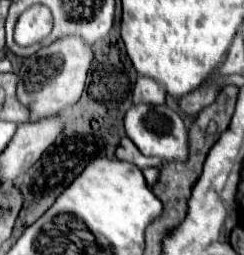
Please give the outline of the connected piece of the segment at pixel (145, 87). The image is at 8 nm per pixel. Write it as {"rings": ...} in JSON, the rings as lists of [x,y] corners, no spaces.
{"rings":[[[138,77],[134,87],[134,103],[146,103],[146,105],[166,105],[166,93],[164,89],[146,77]]]}

